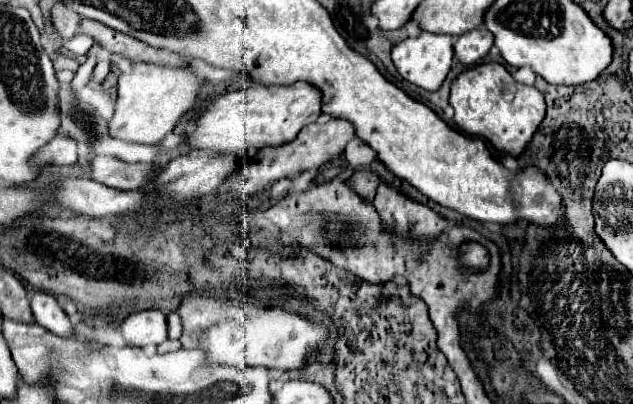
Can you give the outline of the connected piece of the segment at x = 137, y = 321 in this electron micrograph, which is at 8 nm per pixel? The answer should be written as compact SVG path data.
M146 309L128 315L120 331L128 345L132 347L146 347L146 345L160 345L168 339L166 335L166 315L160 309Z

